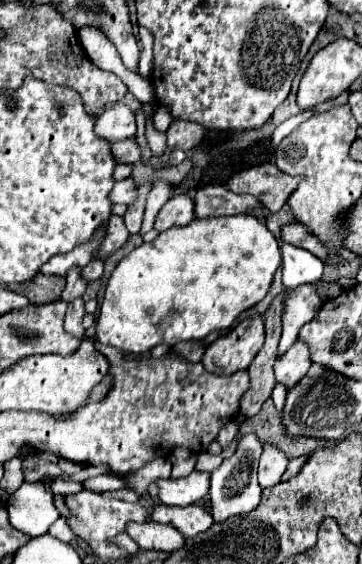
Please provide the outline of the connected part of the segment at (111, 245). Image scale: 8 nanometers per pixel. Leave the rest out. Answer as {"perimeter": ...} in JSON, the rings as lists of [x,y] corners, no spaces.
{"perimeter":[[[112,214],[112,216],[110,216],[110,224],[108,224],[106,240],[104,240],[102,246],[98,248],[96,258],[102,258],[104,254],[118,250],[118,248],[126,242],[126,238],[128,238],[128,230],[126,230],[126,226],[124,226],[124,218]]]}

